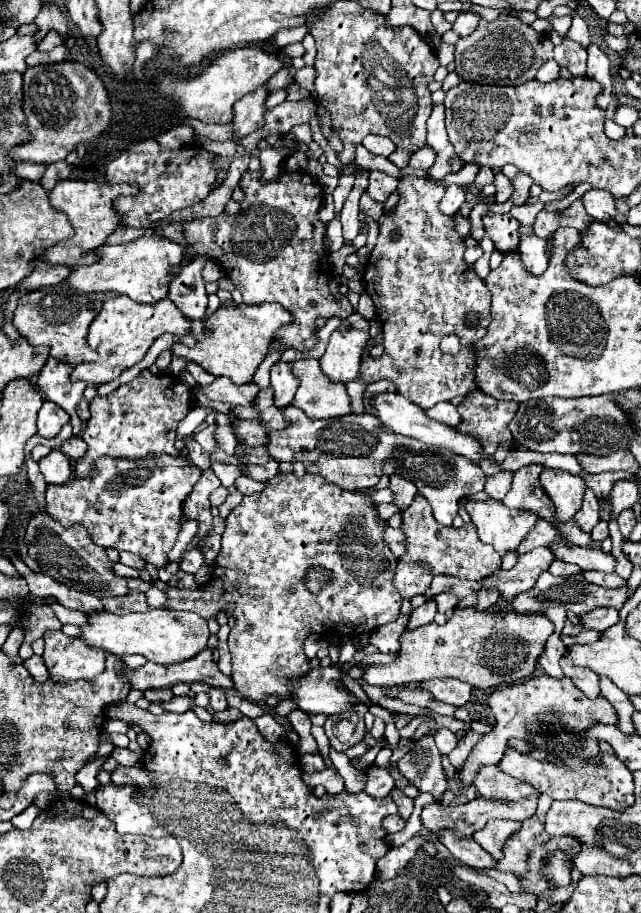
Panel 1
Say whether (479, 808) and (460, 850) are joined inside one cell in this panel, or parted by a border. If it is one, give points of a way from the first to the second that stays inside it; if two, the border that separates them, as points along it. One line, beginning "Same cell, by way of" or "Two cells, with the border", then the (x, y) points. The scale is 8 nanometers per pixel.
Two cells, with the border (439, 836), (445, 830), (450, 830), (454, 833), (454, 837), (459, 837), (462, 840), (473, 837)

